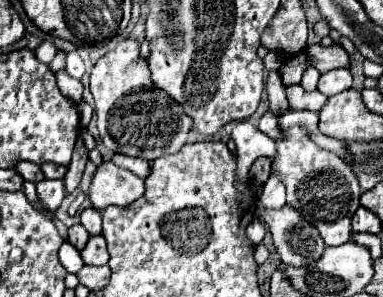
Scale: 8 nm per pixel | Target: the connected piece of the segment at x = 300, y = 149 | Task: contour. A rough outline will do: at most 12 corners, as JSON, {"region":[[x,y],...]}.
{"region":[[318,112],[280,116],[274,172],[286,204],[326,246],[346,244],[360,186],[308,132]]}

